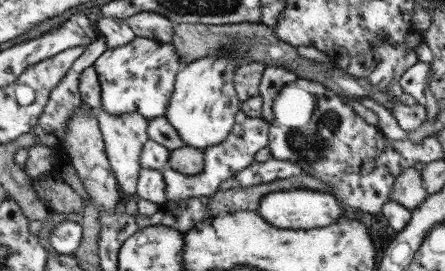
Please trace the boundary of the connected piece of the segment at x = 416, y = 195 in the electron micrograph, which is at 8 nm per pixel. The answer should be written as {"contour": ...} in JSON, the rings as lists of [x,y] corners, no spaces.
{"contour":[[[411,166],[400,172],[394,179],[388,202],[398,203],[406,210],[412,211],[423,203],[427,195],[423,189],[420,172]]]}

